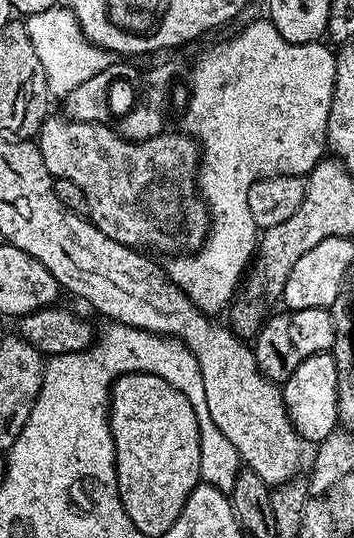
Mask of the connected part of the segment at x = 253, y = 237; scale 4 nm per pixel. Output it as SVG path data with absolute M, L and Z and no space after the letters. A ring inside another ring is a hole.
M259 18L252 23L239 27L239 32L231 40L226 40L223 44L218 44L215 48L210 48L194 64L194 77L190 80L190 117L184 125L185 131L193 136L200 145L200 163L198 166L198 190L205 200L207 208L210 210L210 234L205 244L193 254L178 254L173 257L171 264L165 265L165 270L170 276L170 281L184 294L201 312L207 314L218 314L235 299L240 288L240 281L255 255L260 239L260 229L256 222L252 220L251 211L248 210L248 190L253 183L260 182L261 179L272 178L278 175L296 175L305 177L318 165L319 160L324 156L324 145L326 144L326 131L328 130L328 110L332 110L332 94L334 93L334 83L336 82L336 62L337 55L330 52L317 52L317 47L305 44L293 44L288 42L276 30L276 26L271 24L269 19Z

